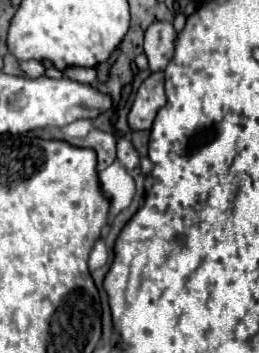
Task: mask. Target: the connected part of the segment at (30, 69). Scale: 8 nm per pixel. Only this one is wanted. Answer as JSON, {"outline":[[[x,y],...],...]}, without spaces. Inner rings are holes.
{"outline":[[[27,60],[27,62],[19,62],[19,68],[29,76],[29,78],[39,78],[43,76],[43,66],[37,60]]]}

